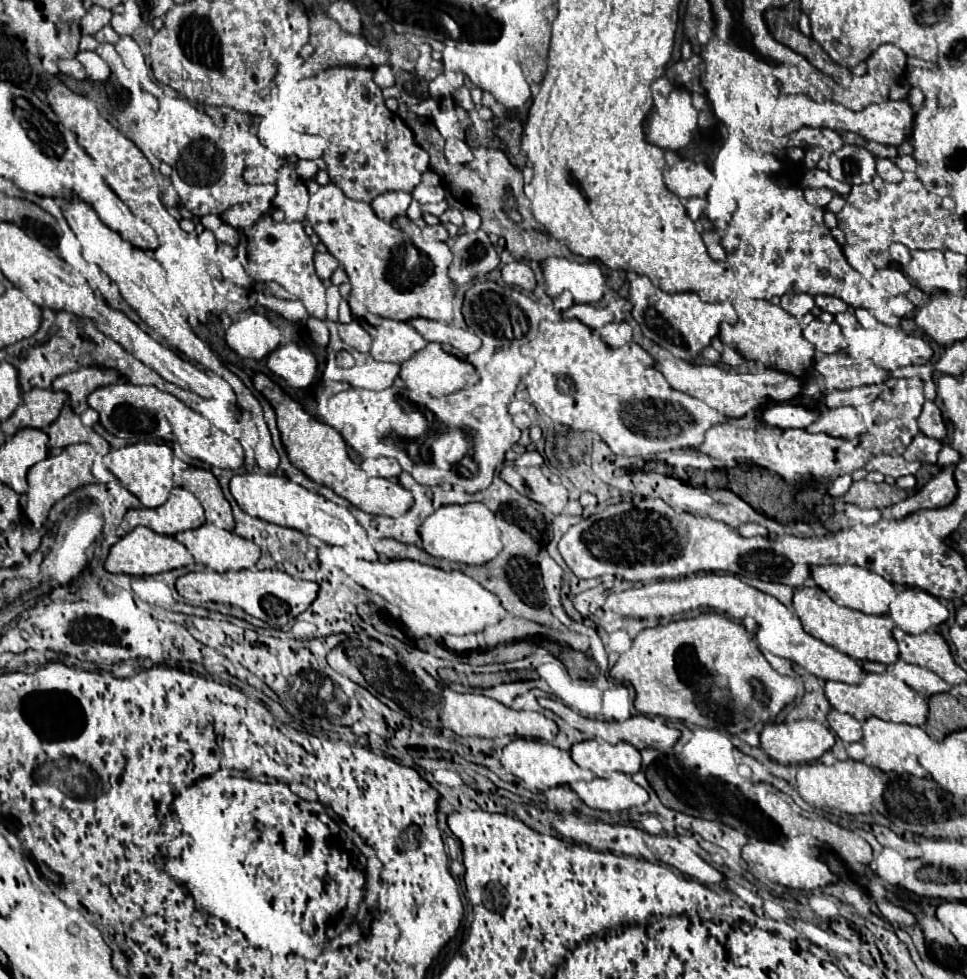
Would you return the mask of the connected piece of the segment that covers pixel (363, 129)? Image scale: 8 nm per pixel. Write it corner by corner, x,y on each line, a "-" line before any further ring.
334,66
290,88
286,82
278,82
278,86
282,106
292,124
304,134
318,134
330,142
324,154
330,182
338,184
348,198
372,202
384,192
410,192
420,184
430,158
414,142
410,128
396,114
388,112
382,90
372,80
372,70

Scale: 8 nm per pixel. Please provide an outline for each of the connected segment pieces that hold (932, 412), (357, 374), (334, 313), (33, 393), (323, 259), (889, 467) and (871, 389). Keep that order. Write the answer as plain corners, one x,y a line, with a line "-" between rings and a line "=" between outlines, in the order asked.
928,400
924,402
924,412
918,418
918,426
926,436
932,436
936,440
946,440
948,436
948,428
944,424
942,412
934,402
928,402
=
368,358
364,364
356,364
348,370
344,370
342,382
356,386
356,388
368,388
368,390
386,390
394,384
396,376
400,372
398,364
392,362
378,362
=
328,286
328,292
326,292
326,298
328,298
328,320
336,322
338,320
338,306
342,302
342,296
338,292
336,286
=
34,388
24,396
24,404
30,410
30,428
46,428
50,426
58,416
68,400
66,392
56,392
52,388
=
324,252
324,254
316,254
316,274
322,280
330,280
330,276
334,274
334,270
338,268
338,262
332,254
=
872,456
866,464
866,470
872,472
882,472
884,476
892,476
892,478
900,478
900,476
908,476
914,474
920,468
920,462
910,462
904,460
902,456
=
860,386
860,388
850,388
846,392
832,392
824,398
826,406
862,406
862,404
872,404
880,396
882,388
880,386

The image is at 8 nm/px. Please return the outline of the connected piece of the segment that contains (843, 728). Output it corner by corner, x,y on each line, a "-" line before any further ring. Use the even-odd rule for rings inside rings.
832,710
828,714
828,724
830,724
830,730
844,744
852,744
852,742
860,742
862,740
862,724
850,714
842,714
842,712

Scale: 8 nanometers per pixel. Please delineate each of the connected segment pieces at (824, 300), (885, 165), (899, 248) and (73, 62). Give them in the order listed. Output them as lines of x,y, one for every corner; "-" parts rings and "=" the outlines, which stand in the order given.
818,296
816,298
816,306
824,312
830,312
830,314
838,314
838,312
846,312
850,306
842,300
838,300
836,296
=
878,158
876,160
876,174
886,180
886,182
900,182
902,180
902,172
896,168
896,164
888,158
=
892,244
890,246
890,256
898,264
908,264
910,258
912,258
912,252
904,244
=
76,58
61,59
58,62
58,68
60,68
62,74
66,74
70,78
76,78
76,80
84,80
86,78
86,70
84,70
84,66
78,64

